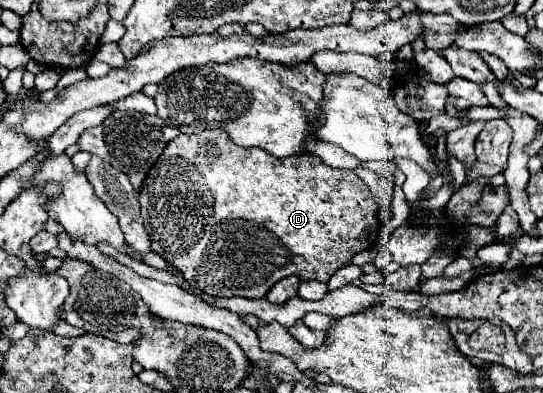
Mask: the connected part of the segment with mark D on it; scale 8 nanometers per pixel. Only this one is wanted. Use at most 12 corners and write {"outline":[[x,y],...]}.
{"outline":[[168,142],[152,252],[206,294],[328,282],[378,200],[314,154]]}

